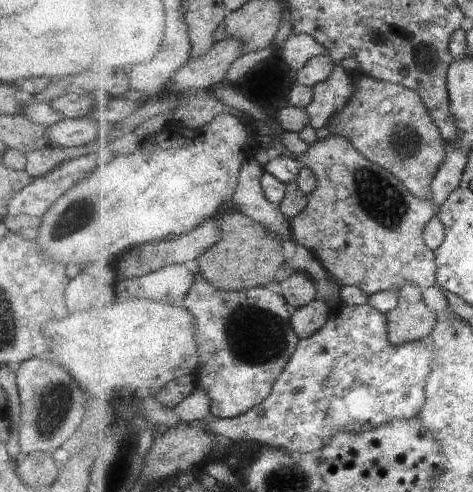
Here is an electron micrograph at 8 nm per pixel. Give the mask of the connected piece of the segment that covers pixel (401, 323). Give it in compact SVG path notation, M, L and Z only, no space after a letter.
M409 285L401 294L398 308L388 314L392 344L414 342L434 332L440 313L426 304L424 293L422 286Z

